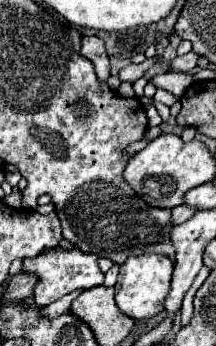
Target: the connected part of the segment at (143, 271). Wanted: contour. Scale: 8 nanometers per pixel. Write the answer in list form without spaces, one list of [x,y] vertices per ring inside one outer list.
[[[142,254],[128,258],[120,266],[120,276],[116,282],[116,306],[130,318],[152,318],[164,310],[164,300],[170,292],[174,264],[164,254]]]

